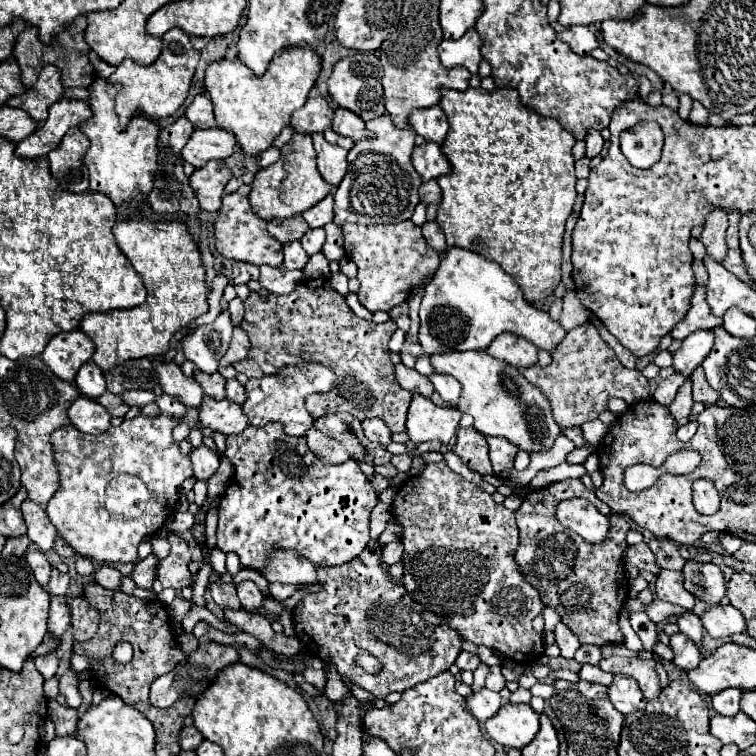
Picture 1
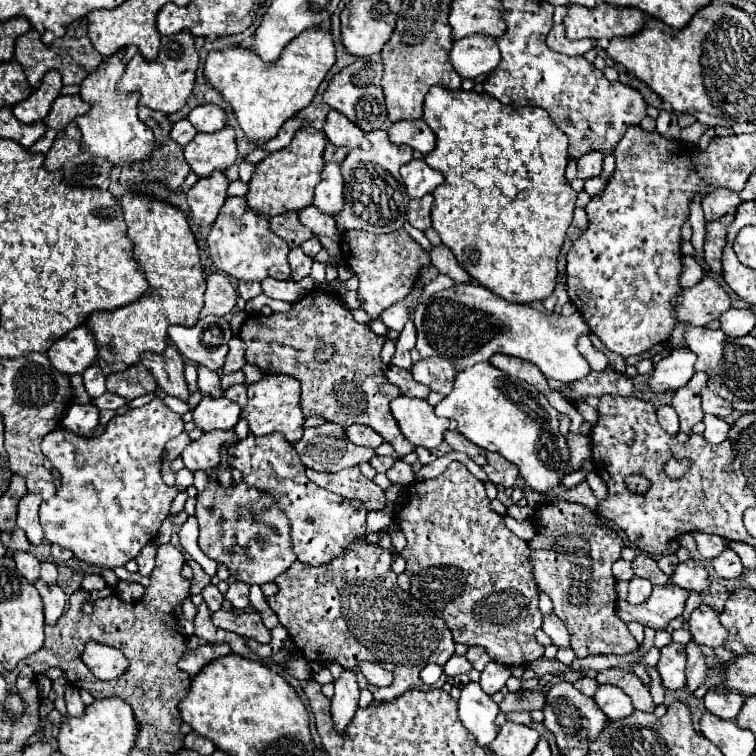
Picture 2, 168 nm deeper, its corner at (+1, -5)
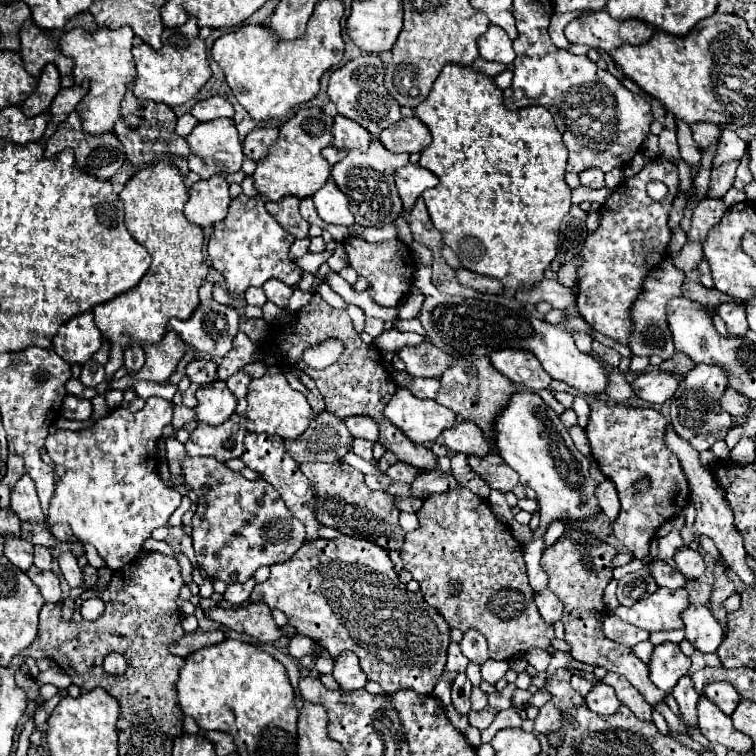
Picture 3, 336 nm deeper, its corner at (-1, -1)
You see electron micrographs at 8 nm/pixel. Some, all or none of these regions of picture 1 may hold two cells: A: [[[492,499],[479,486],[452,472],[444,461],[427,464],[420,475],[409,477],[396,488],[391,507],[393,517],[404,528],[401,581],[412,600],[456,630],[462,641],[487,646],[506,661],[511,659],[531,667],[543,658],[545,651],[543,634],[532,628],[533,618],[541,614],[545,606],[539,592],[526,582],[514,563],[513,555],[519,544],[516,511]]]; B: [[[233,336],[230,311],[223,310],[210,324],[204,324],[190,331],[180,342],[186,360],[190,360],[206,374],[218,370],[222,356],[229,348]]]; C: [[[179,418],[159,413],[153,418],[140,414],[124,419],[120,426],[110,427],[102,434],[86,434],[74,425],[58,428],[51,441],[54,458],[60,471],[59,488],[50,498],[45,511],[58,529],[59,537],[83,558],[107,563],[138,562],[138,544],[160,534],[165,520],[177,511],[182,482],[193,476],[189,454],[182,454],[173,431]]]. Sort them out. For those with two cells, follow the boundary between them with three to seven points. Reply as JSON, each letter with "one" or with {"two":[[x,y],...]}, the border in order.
{"A":"one","B":"one","C":"one"}

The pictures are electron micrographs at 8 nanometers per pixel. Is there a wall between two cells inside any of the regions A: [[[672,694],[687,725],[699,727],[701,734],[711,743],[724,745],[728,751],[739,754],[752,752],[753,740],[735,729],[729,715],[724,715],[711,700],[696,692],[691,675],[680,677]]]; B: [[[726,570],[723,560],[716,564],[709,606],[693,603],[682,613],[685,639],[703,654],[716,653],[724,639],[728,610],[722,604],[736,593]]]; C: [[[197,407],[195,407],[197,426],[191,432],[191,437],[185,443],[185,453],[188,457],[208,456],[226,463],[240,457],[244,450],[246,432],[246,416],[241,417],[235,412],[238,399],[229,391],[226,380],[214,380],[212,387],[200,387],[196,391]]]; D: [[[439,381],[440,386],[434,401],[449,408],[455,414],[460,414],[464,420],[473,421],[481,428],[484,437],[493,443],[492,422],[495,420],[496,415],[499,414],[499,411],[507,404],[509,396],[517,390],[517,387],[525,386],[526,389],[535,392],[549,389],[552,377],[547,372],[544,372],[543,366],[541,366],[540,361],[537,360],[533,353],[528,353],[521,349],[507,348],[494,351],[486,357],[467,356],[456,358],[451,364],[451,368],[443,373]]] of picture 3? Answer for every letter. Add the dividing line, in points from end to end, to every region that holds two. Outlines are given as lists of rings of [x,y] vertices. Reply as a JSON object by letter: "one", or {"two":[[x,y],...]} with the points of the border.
{"A":{"two":[[701,694],[696,703],[698,726]]},"B":{"two":[[709,605],[714,618],[724,629]]},"C":{"two":[[235,413],[233,412],[218,425],[198,422]]},"D":{"two":[[488,355],[490,364],[517,386]]}}

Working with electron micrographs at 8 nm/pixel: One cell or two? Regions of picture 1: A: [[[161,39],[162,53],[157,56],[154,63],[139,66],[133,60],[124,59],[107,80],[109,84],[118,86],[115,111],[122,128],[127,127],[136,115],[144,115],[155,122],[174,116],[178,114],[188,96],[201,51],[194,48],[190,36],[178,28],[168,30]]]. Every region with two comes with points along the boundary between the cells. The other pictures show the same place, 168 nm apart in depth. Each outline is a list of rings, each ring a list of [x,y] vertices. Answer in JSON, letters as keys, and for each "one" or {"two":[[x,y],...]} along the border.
{"A":"one"}

